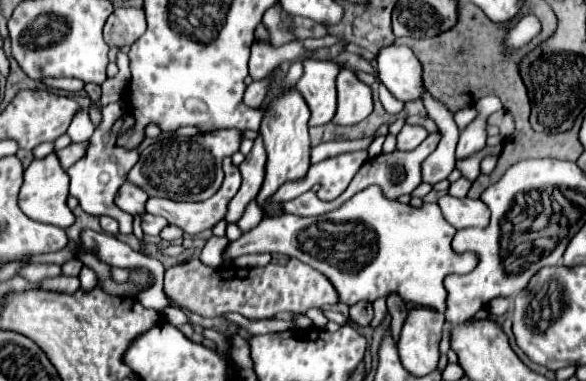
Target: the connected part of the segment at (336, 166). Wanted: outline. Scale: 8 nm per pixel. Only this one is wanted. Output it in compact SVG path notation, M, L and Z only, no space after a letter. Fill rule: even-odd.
M348 152L334 158L328 158L324 162L312 164L306 178L300 182L284 184L278 194L274 196L276 202L286 202L292 198L298 198L300 194L308 192L312 186L321 186L321 200L331 201L342 194L342 190L350 184L356 170L368 160L366 152Z

